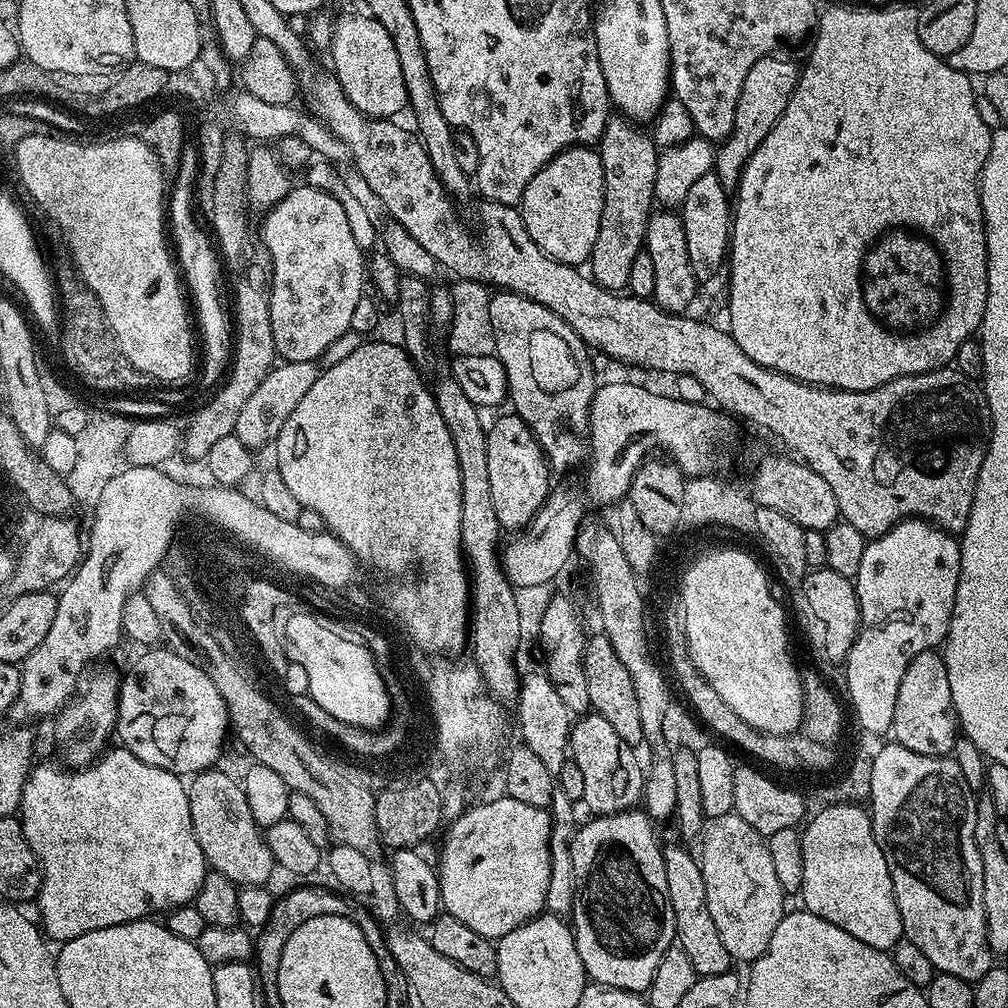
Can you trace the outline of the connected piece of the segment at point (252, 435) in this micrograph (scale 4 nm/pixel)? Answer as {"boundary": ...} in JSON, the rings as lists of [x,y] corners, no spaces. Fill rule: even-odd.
{"boundary":[[[307,360],[306,362],[280,362],[273,366],[260,382],[254,394],[250,395],[246,404],[240,410],[234,434],[242,446],[259,450],[273,443],[276,435],[286,426],[286,418],[294,414],[294,406],[306,398],[306,390],[314,386],[322,368],[319,363]]]}

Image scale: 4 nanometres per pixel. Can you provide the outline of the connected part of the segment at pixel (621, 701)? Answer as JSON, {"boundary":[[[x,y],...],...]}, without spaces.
{"boundary":[[[597,634],[587,641],[584,648],[584,664],[591,711],[606,718],[606,722],[610,722],[611,728],[618,733],[618,738],[622,738],[622,742],[633,746],[643,745],[644,731],[638,710],[638,694],[634,692],[634,678],[630,678],[630,670],[626,670],[622,658],[614,654],[614,646],[610,646],[607,636]]]}

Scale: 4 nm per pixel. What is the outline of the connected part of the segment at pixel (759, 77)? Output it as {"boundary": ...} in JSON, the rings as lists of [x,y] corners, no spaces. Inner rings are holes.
{"boundary":[[[773,54],[758,58],[754,66],[746,74],[746,82],[742,82],[742,94],[738,94],[738,102],[734,110],[734,130],[725,140],[719,141],[716,148],[714,171],[716,177],[726,189],[735,189],[744,173],[744,163],[751,158],[754,150],[762,146],[766,134],[774,130],[774,122],[782,118],[790,98],[800,81],[801,65],[795,59],[783,54]]]}

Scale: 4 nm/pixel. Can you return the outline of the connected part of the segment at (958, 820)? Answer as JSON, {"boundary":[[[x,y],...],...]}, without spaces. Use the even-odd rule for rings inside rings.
{"boundary":[[[889,742],[885,748],[871,757],[870,815],[874,838],[886,858],[890,878],[894,886],[894,898],[898,902],[898,914],[902,914],[904,936],[930,962],[937,972],[954,974],[969,982],[980,982],[994,967],[994,954],[988,948],[986,938],[986,910],[982,906],[982,858],[978,854],[978,842],[974,840],[974,818],[977,797],[951,755],[927,756],[914,754],[906,746]]]}

